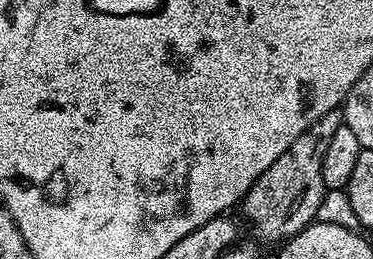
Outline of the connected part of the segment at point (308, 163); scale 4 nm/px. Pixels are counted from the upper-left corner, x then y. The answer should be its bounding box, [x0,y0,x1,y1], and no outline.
[239,111,342,242]

